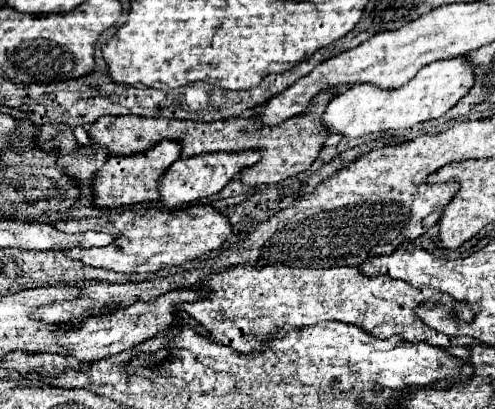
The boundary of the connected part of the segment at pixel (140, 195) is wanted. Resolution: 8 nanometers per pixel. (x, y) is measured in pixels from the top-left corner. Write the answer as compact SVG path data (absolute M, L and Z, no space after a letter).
M162 141L150 151L128 155L128 157L110 157L104 167L92 179L92 205L98 209L116 209L124 205L136 205L144 201L160 199L160 177L180 157L180 143Z

